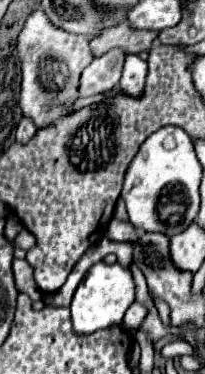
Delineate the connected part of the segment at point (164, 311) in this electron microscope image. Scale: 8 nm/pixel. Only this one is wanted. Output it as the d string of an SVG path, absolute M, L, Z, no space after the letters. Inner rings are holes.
M151 291L149 293L156 305L162 323L170 326L170 309L168 305L163 300L157 298Z

